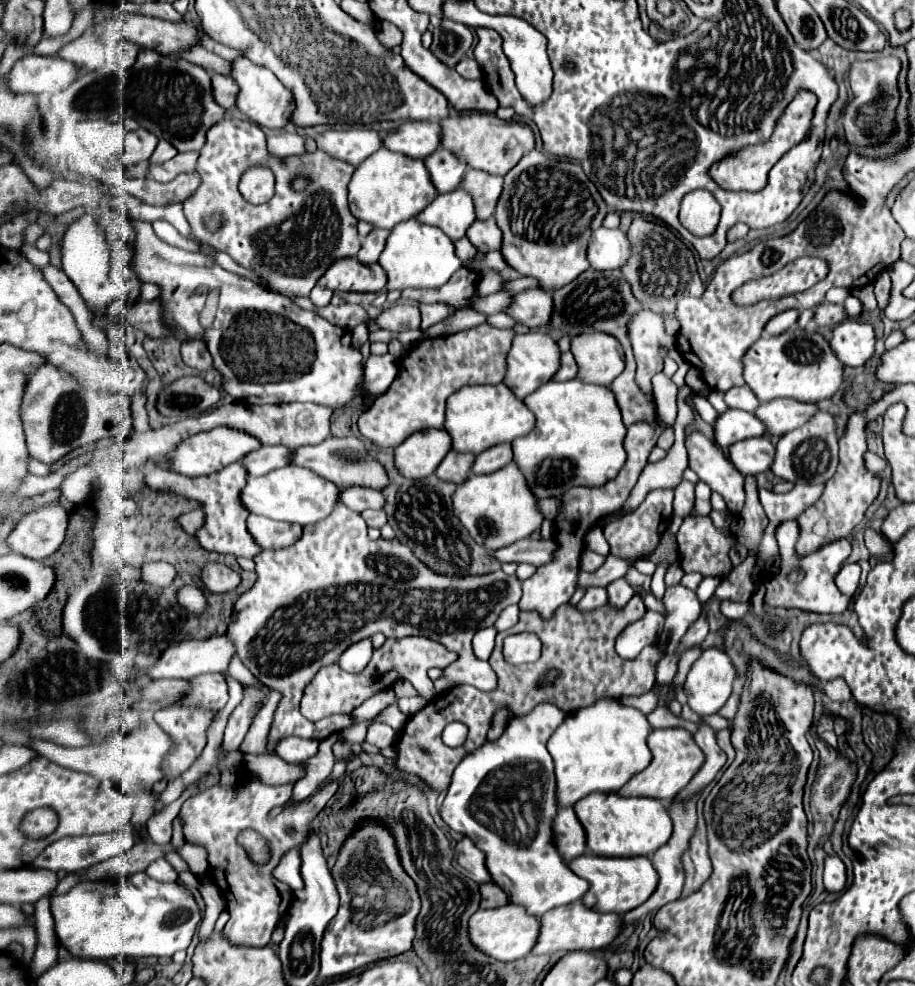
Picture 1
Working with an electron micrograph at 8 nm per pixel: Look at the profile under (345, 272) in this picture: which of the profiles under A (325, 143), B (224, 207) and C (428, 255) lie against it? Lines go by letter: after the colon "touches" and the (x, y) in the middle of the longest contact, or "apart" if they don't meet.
A: apart
B: touches (331, 264)
C: touches (385, 274)

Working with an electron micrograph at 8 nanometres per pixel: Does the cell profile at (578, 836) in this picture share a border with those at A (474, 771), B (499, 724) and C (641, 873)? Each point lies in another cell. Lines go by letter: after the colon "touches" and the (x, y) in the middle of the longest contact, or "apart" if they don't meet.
A: touches (554, 841)
B: apart
C: touches (577, 856)

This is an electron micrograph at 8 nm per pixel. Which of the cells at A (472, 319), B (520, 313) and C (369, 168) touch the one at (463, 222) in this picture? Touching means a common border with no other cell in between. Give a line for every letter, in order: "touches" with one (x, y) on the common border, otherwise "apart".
A: apart
B: apart
C: touches (427, 206)

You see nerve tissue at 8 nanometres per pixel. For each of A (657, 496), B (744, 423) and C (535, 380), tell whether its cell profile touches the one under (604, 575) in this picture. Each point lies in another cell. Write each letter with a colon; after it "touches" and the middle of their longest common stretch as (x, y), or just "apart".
A: touches (620, 557)
B: apart
C: apart

